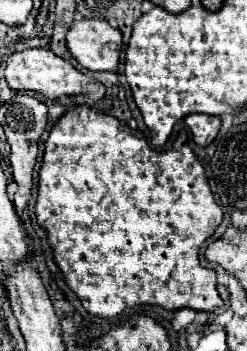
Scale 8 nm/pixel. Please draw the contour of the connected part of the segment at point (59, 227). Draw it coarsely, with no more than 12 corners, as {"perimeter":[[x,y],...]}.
{"perimeter":[[80,104],[36,216],[84,308],[210,312],[220,226],[170,150]]}

